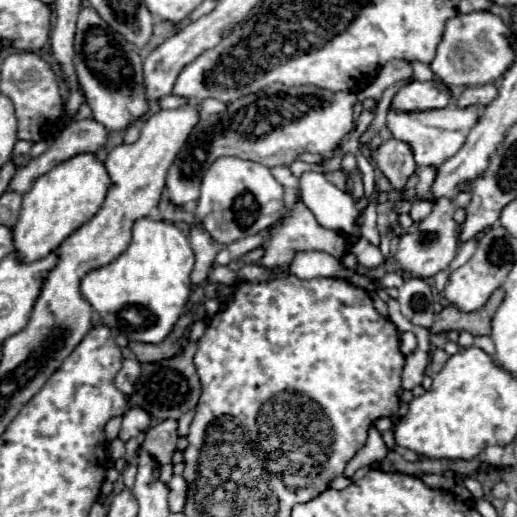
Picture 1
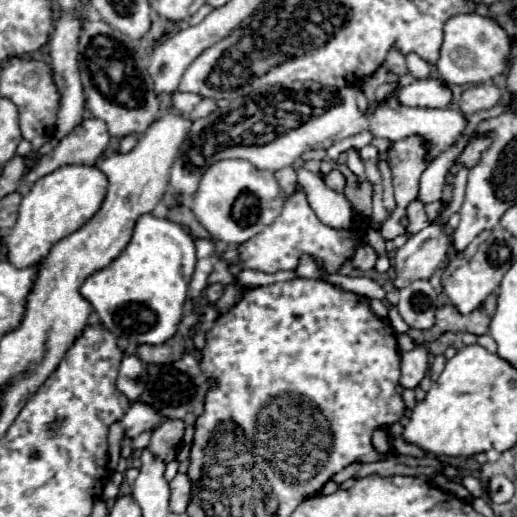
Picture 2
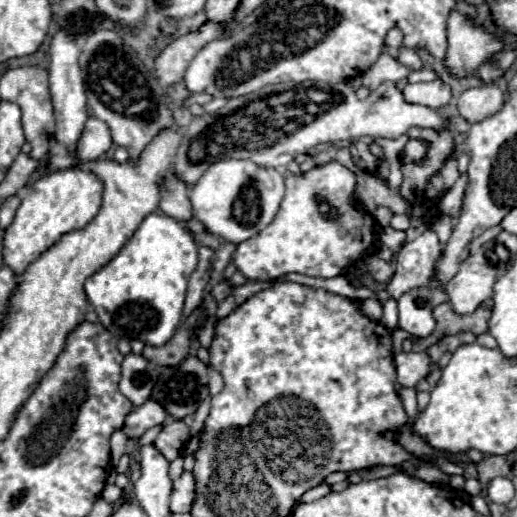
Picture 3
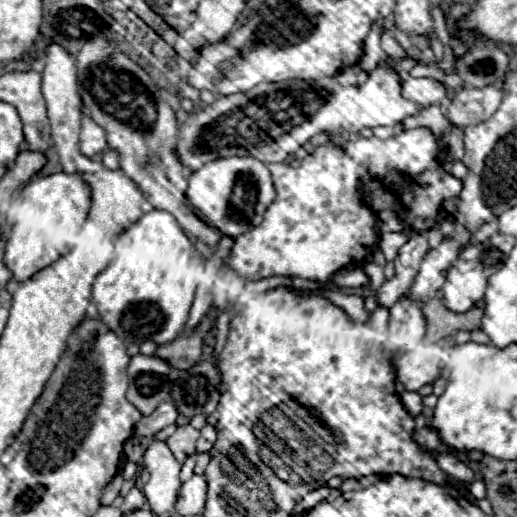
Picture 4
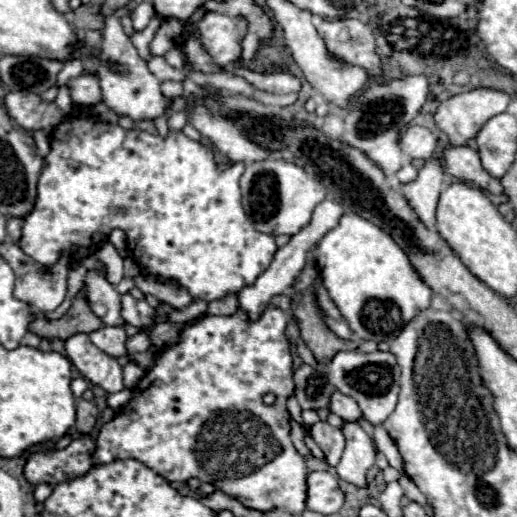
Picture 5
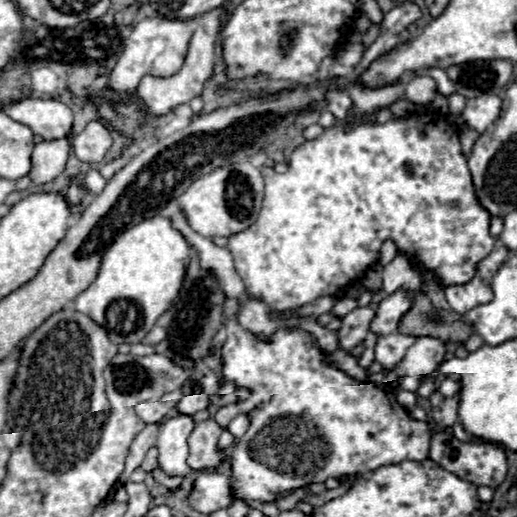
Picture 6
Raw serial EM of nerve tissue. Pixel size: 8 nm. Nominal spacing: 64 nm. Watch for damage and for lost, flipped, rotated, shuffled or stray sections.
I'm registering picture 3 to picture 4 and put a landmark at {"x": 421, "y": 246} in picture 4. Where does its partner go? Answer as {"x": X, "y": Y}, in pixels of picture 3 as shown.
{"x": 427, "y": 248}

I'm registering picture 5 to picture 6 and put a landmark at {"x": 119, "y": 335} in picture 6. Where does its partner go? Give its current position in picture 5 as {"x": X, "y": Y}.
{"x": 386, "y": 334}

